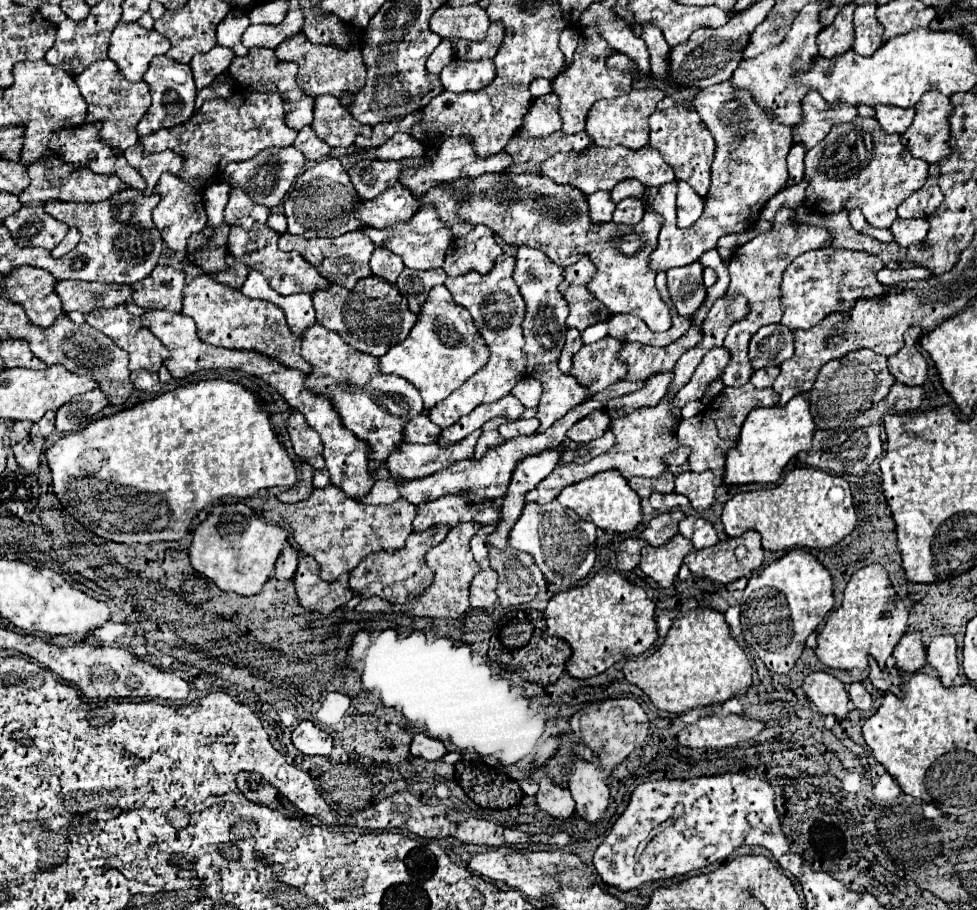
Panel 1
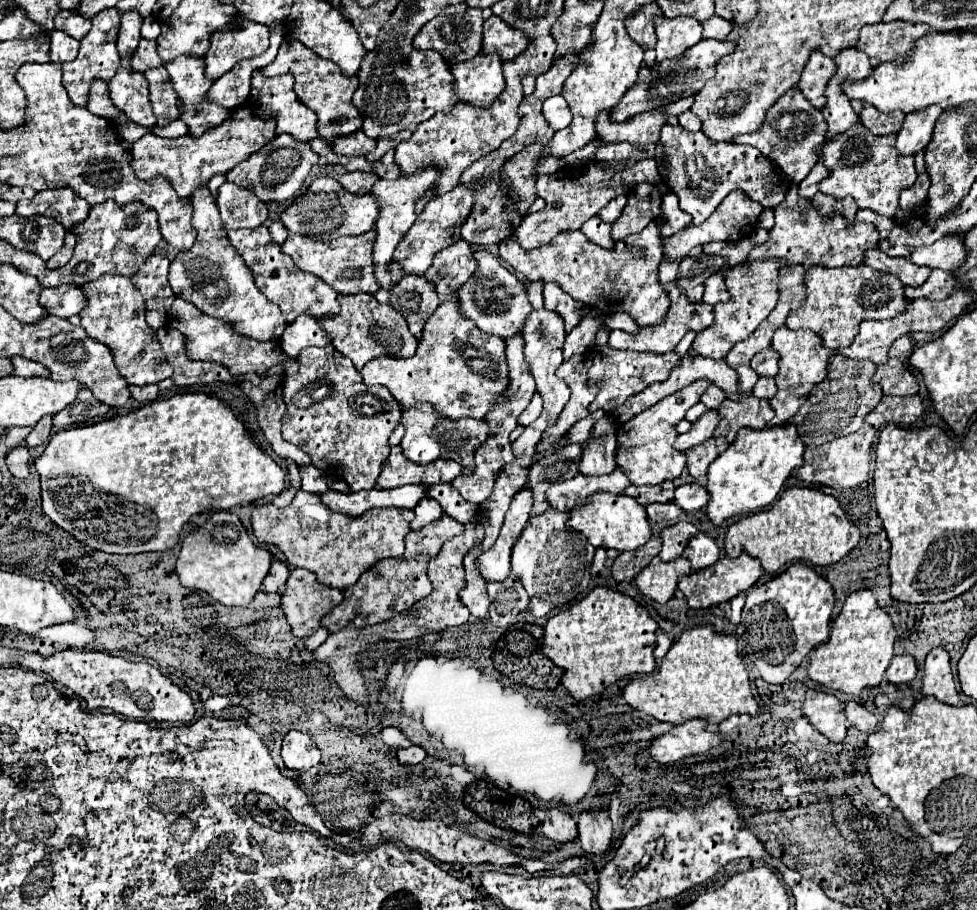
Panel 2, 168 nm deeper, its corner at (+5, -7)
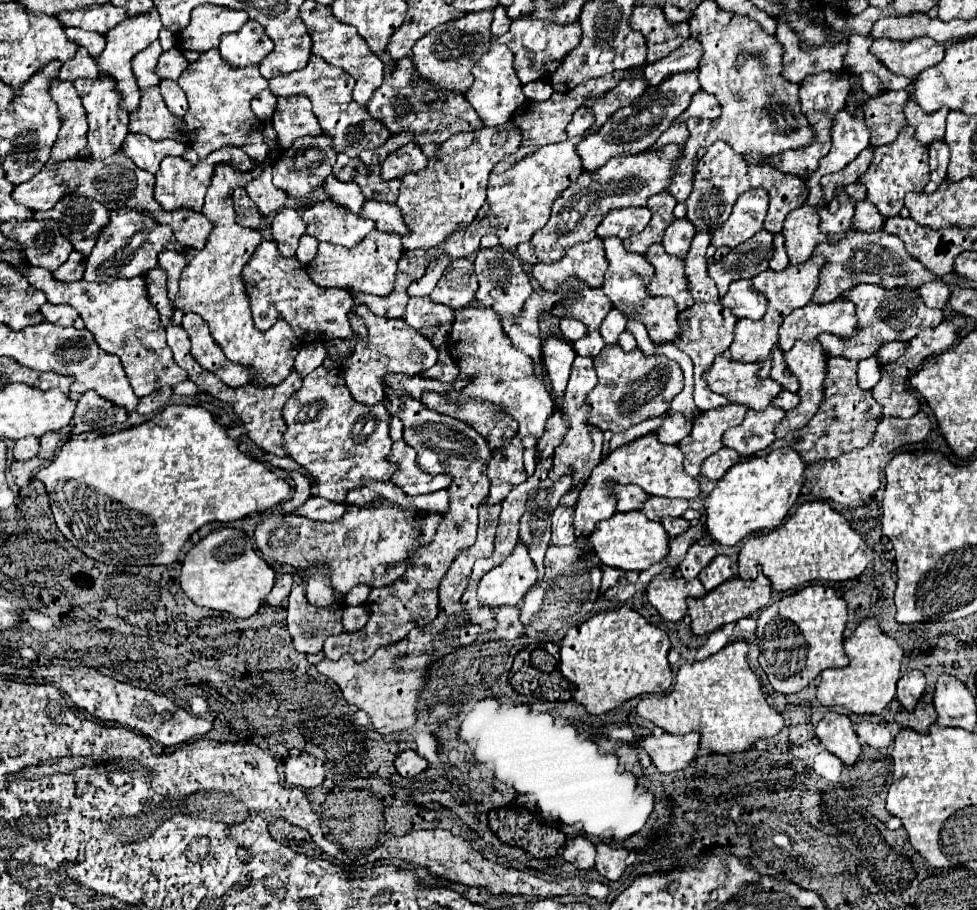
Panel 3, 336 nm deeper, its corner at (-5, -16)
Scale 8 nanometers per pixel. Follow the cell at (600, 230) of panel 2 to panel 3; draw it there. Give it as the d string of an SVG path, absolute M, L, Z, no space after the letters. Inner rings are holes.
M605 238L603 242L605 242L607 260L609 260L603 290L613 300L615 308L625 312L627 318L633 318L633 320L639 320L641 324L645 324L645 328L649 332L649 338L655 344L675 342L677 336L681 336L681 328L679 328L679 320L677 320L677 314L679 314L677 306L669 298L655 298L647 292L647 286L653 280L653 266L647 262L645 256L627 252L623 248L621 240L617 240L617 238Z

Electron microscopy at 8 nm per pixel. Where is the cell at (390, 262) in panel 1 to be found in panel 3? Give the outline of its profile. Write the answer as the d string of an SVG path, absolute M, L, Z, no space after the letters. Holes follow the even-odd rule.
M365 200L365 206L361 206L359 214L361 216L371 216L371 220L375 222L375 228L381 230L381 232L399 232L401 236L405 232L409 232L397 204Z

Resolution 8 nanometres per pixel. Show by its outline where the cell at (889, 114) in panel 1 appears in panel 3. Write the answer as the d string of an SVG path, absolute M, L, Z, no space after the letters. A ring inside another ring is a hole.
M885 90L877 96L869 96L865 92L853 94L847 98L847 112L853 114L855 108L861 108L863 120L871 130L871 146L891 144L899 130L907 124L903 106L909 94L905 90Z

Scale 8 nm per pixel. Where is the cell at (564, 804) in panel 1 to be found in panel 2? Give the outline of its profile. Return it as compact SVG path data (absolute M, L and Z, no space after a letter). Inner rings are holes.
M559 807L545 809L547 817L541 821L541 831L553 841L573 841L577 837L577 823L569 813L563 813Z

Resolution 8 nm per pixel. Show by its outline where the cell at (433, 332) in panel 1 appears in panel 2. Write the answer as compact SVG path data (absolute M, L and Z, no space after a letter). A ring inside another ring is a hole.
M449 295L439 303L431 319L425 323L417 353L413 357L375 357L361 369L361 375L367 385L385 385L403 407L431 403L437 415L449 419L483 419L489 405L507 387L505 341L479 331L475 323L461 317L455 295ZM461 393L467 393L467 401L461 401Z

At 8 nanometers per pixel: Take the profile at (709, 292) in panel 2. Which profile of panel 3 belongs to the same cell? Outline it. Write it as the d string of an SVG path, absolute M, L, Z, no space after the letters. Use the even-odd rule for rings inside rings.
M735 280L729 286L729 292L721 298L721 304L729 308L737 318L761 320L765 316L767 300L757 292L751 280Z

